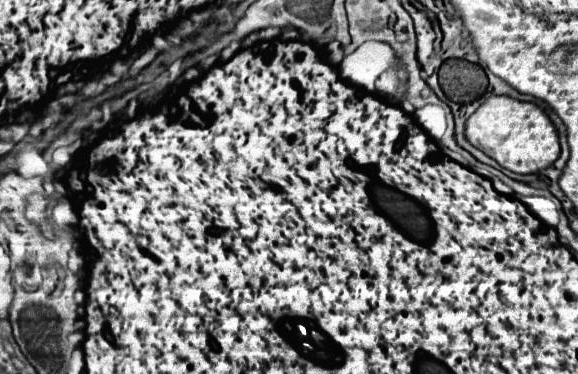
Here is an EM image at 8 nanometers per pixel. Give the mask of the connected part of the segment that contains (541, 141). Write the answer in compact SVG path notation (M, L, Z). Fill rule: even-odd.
M491 96L465 122L465 138L493 158L501 168L517 174L533 174L551 166L559 154L559 136L547 114L531 102L513 100L507 96Z

